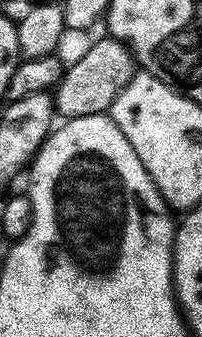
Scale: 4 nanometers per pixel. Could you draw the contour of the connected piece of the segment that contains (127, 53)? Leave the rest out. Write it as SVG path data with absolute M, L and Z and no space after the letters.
M103 35L100 41L93 42L72 65L66 66L53 93L54 108L63 119L106 114L117 95L130 83L136 72L137 62L130 45L117 41L110 35Z

